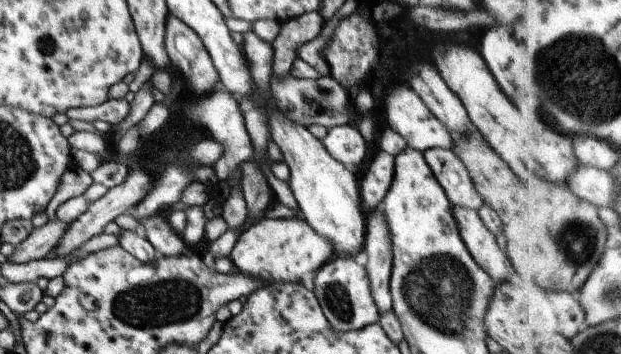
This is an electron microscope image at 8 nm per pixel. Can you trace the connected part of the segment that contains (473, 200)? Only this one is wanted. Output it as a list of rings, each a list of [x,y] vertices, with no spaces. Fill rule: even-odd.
[[[431,148],[425,150],[423,155],[452,205],[477,212],[484,201],[477,193],[464,163],[454,151],[451,148]]]

